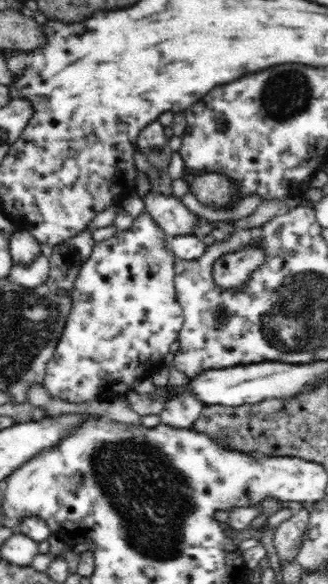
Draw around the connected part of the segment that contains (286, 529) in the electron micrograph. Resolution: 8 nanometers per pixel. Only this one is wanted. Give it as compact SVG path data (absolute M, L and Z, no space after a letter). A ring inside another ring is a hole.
M295 508L293 517L275 528L273 544L283 568L284 561L293 561L297 555L301 538L309 529L310 512L307 509Z

